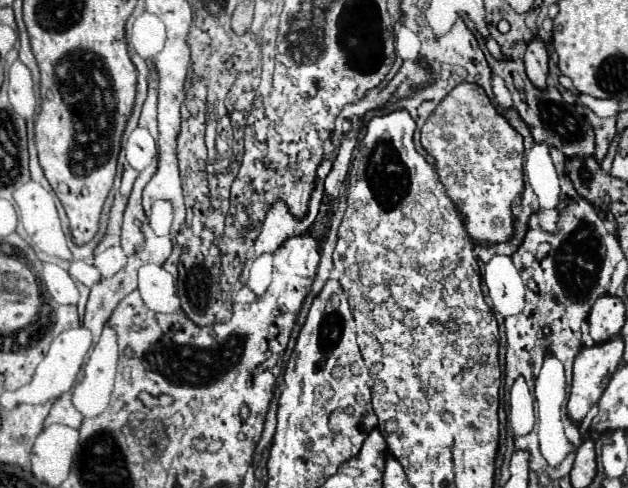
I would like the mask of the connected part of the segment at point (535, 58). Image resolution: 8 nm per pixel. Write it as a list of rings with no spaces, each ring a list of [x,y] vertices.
[[[534,38],[524,54],[524,66],[530,82],[538,88],[546,86],[546,76],[548,76],[548,54],[546,54],[546,44],[542,38]]]

